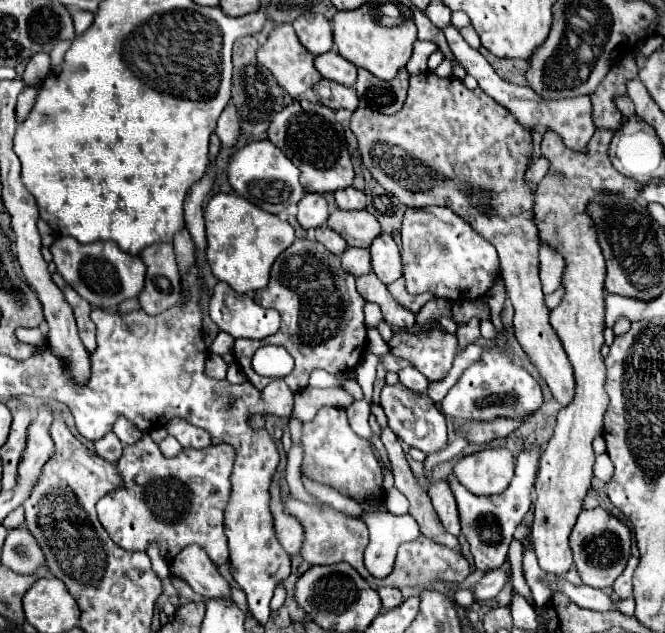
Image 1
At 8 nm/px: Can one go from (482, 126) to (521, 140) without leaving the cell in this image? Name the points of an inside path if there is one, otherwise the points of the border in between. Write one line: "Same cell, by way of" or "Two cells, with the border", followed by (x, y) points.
Same cell, by way of (517, 129)

